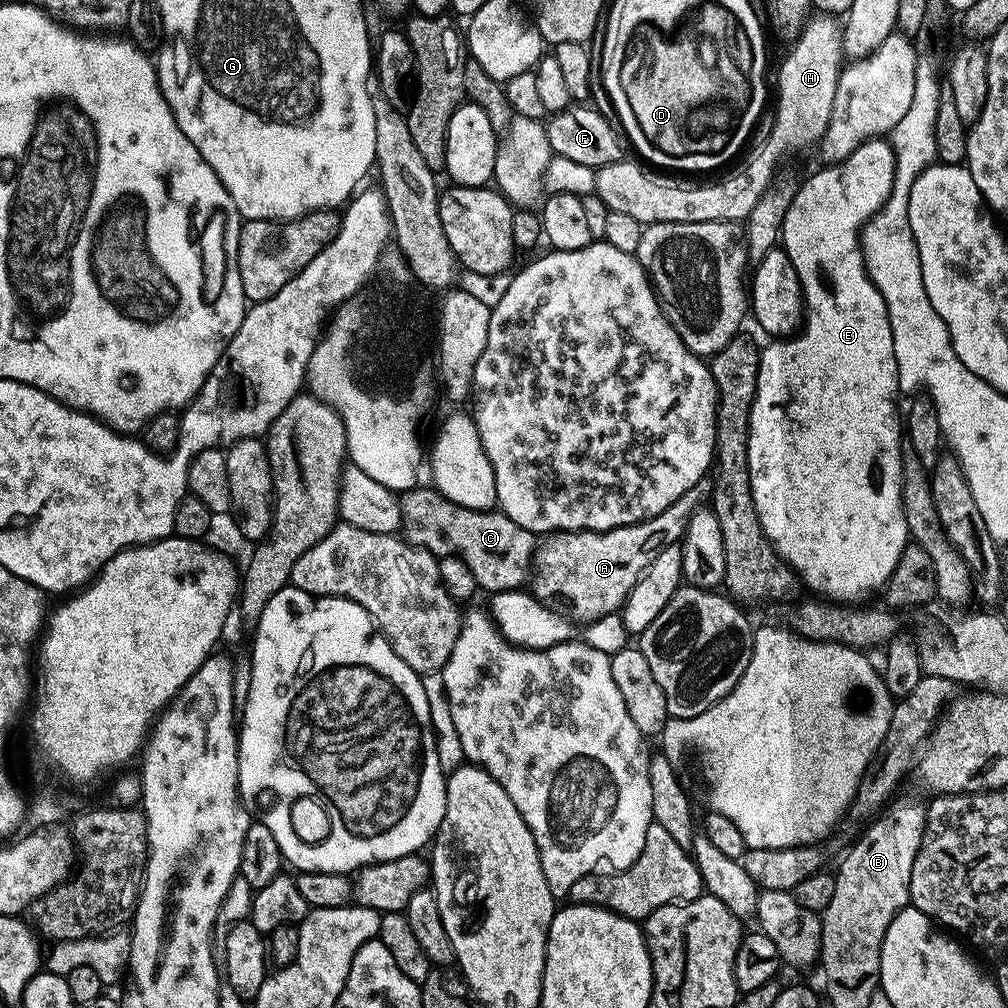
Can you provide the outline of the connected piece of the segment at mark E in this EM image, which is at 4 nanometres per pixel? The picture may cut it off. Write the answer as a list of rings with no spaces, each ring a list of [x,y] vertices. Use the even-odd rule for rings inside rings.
[[[877,138],[874,140],[868,140],[862,146],[858,146],[856,150],[844,160],[839,162],[829,163],[828,168],[824,168],[821,172],[816,172],[808,181],[801,183],[796,192],[796,196],[793,198],[792,205],[789,210],[786,211],[786,216],[782,231],[782,247],[784,253],[790,258],[790,262],[794,266],[794,270],[798,274],[798,282],[800,288],[804,291],[804,319],[802,321],[802,327],[799,329],[798,334],[793,334],[787,338],[776,338],[771,342],[772,344],[763,345],[760,348],[760,365],[758,366],[758,382],[756,383],[756,397],[752,403],[752,409],[750,410],[750,426],[748,427],[748,473],[750,474],[750,486],[752,487],[752,497],[754,498],[754,506],[756,507],[756,513],[758,518],[762,522],[762,530],[766,534],[766,538],[776,548],[778,555],[785,560],[785,562],[798,573],[801,581],[805,585],[808,584],[813,588],[813,593],[823,594],[829,601],[832,602],[856,602],[863,592],[872,592],[877,587],[878,590],[883,589],[888,579],[891,576],[891,572],[895,570],[895,566],[898,565],[899,556],[903,550],[910,543],[910,537],[908,535],[908,527],[906,526],[906,518],[904,517],[904,511],[902,510],[902,450],[900,449],[900,441],[902,439],[902,420],[896,417],[896,395],[902,391],[902,385],[898,378],[898,366],[896,365],[896,347],[894,346],[894,334],[890,330],[890,314],[888,313],[888,307],[886,302],[882,298],[882,294],[874,286],[874,282],[868,277],[868,270],[864,266],[864,249],[862,247],[862,229],[872,216],[876,212],[880,211],[880,207],[888,201],[888,195],[892,193],[892,183],[894,182],[894,174],[896,173],[896,153],[893,152],[891,143],[887,139]]]

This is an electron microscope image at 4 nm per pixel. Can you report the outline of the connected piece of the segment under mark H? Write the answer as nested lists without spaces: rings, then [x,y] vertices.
[[[816,14],[809,19],[800,32],[800,37],[791,45],[788,57],[780,64],[780,77],[776,80],[776,88],[780,93],[776,96],[776,121],[764,140],[764,145],[756,152],[756,157],[745,166],[741,172],[720,180],[717,184],[679,184],[676,180],[663,180],[655,171],[643,172],[631,158],[618,162],[610,162],[606,166],[595,169],[595,195],[605,204],[608,211],[619,210],[622,214],[630,214],[638,218],[638,222],[645,226],[661,224],[662,222],[726,222],[735,220],[744,222],[758,204],[758,200],[768,192],[780,159],[787,152],[796,152],[799,148],[808,148],[819,145],[821,138],[826,134],[826,126],[830,122],[830,114],[834,110],[834,94],[838,86],[838,78],[846,64],[844,55],[844,34],[842,24],[835,15]]]

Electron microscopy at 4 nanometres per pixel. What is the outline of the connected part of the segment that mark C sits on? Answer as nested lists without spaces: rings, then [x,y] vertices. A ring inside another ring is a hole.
[[[427,487],[410,488],[400,496],[403,539],[437,558],[462,558],[474,573],[477,585],[483,591],[485,588],[488,594],[523,589],[534,572],[537,533],[518,526],[518,522],[511,520],[505,512],[458,506],[437,492],[435,487]]]

